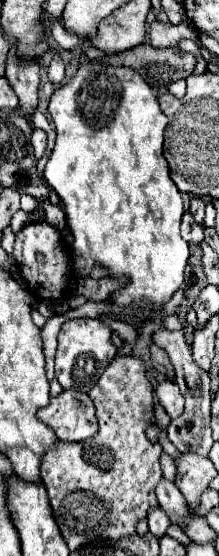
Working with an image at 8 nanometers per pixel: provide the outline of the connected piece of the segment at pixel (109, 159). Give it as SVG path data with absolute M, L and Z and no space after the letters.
M82 54L74 78L50 96L48 112L56 124L56 146L44 168L44 178L64 204L74 236L76 274L90 274L94 266L106 266L112 276L130 278L128 286L112 294L112 304L128 306L132 298L140 296L148 298L154 308L160 308L182 286L190 250L180 236L182 194L172 182L168 162L162 154L168 118L160 110L154 90L132 68L104 68L104 64L92 62Z

